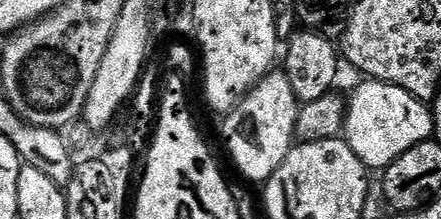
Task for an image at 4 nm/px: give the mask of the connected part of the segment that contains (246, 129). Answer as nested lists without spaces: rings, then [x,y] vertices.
[[[270,71],[254,85],[253,90],[230,113],[224,114],[225,141],[244,180],[264,183],[287,159],[295,144],[295,119],[299,102],[283,71]]]

